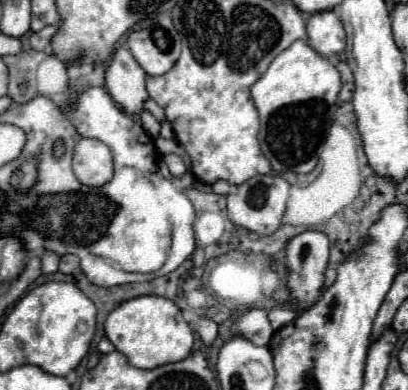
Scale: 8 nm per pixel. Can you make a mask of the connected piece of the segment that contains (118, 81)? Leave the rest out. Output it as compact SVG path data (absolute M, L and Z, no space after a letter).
M121 46L115 50L107 68L105 88L127 114L141 114L145 110L143 104L149 100L145 78L145 70L133 60L129 48Z

